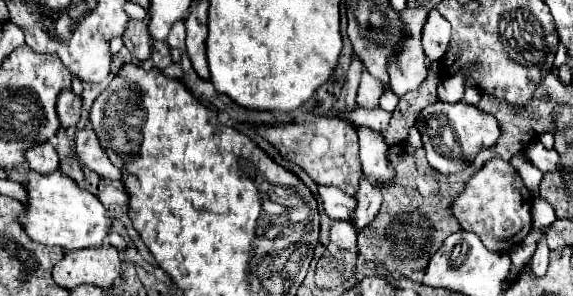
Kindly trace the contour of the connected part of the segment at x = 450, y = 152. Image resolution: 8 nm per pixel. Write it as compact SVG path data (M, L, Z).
M435 101L433 105L427 105L419 113L415 125L423 137L427 161L439 173L457 173L461 169L467 169L481 149L495 145L497 139L501 137L499 121L493 115L479 111L475 105L467 105L467 103Z

